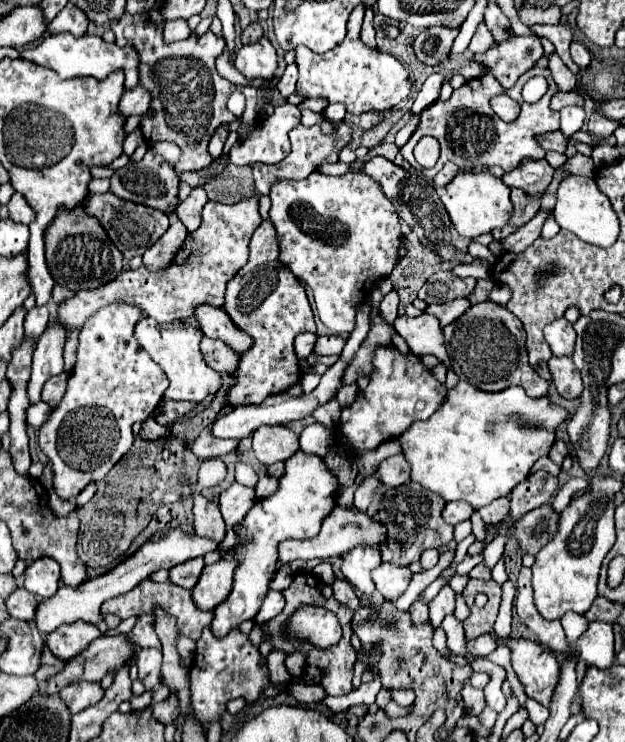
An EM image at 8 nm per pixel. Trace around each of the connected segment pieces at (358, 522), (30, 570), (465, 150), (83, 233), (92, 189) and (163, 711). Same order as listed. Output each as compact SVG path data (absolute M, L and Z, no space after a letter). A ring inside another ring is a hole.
M334 506L332 512L322 520L322 528L314 538L308 538L308 540L284 540L280 544L278 550L280 550L280 561L283 565L272 584L270 584L270 589L282 592L289 587L287 576L289 576L289 564L292 560L298 560L298 558L300 560L314 560L314 558L328 560L328 558L334 558L334 556L344 556L344 554L348 554L350 550L354 550L358 546L362 546L362 548L372 548L372 546L380 548L386 542L388 542L386 526L376 516L370 516L368 512L358 510L356 506L350 506L350 508Z
M44 556L34 560L28 568L26 568L26 580L24 580L24 588L32 594L36 594L40 600L52 598L58 590L58 582L60 582L60 568L58 562Z
M530 68L508 90L504 90L502 84L498 84L498 80L492 74L486 74L482 78L468 80L464 86L460 86L458 90L454 90L454 94L452 94L452 98L448 102L434 102L432 106L428 106L420 114L418 128L414 130L414 134L410 136L410 140L400 148L400 152L426 178L434 178L442 170L444 162L448 162L448 160L454 162L460 170L476 170L478 172L478 170L488 170L490 166L500 166L504 172L510 172L524 158L544 158L544 150L538 146L538 142L536 142L534 136L536 134L544 134L544 132L552 132L552 130L558 130L560 128L560 116L558 116L558 112L552 112L548 108L548 102L550 102L552 94L556 90L558 90L558 86L554 84L554 80L552 80L552 76L550 76L550 72L546 68L544 70ZM538 74L548 80L548 92L540 98L540 102L528 104L522 98L522 86L532 76L538 76ZM500 94L508 94L510 98L514 98L520 104L520 116L514 122L504 122L504 120L500 120L492 112L490 100L492 100L492 96L500 96ZM422 136L434 136L440 142L440 158L438 158L438 164L434 168L430 168L430 170L422 168L416 162L414 154L412 154L414 146L418 144L418 140Z
M66 212L56 216L46 232L46 262L56 284L78 292L100 288L114 280L122 272L124 258L94 216Z
M93 178L89 185L89 194L103 194L108 192L110 189L110 179L109 178Z
M172 692L164 702L158 702L154 708L154 716L158 716L158 720L162 720L164 724L172 724L180 714L180 704L178 704L178 696L176 692Z

